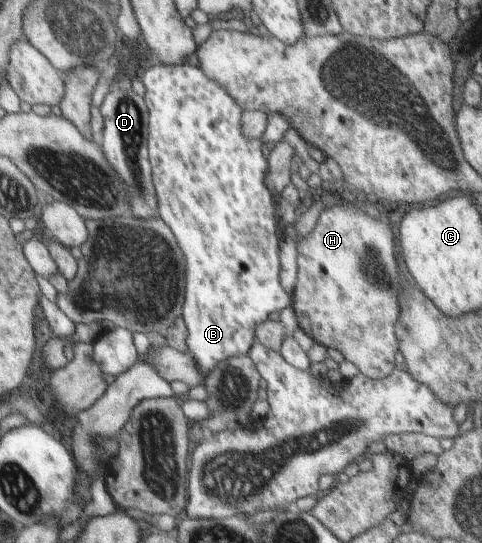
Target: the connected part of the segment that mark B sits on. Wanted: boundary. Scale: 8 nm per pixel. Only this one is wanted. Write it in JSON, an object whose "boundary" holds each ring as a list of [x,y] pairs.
{"boundary":[[[154,65],[153,67],[148,67],[140,69],[140,76],[138,78],[141,80],[144,88],[146,88],[146,94],[144,94],[144,102],[147,106],[147,153],[148,160],[151,166],[151,177],[152,177],[152,186],[155,192],[155,201],[157,202],[157,208],[160,214],[163,223],[168,226],[172,231],[174,238],[176,239],[177,245],[181,248],[183,255],[185,256],[185,285],[184,285],[184,302],[182,305],[182,316],[181,320],[185,324],[187,330],[187,337],[185,340],[187,350],[186,352],[193,358],[196,370],[202,376],[202,382],[204,377],[207,377],[220,362],[224,362],[227,358],[246,355],[249,352],[249,349],[253,346],[253,341],[255,340],[255,326],[259,322],[262,322],[264,319],[268,318],[270,312],[279,311],[283,308],[290,307],[290,300],[288,300],[288,294],[284,292],[282,286],[280,286],[280,264],[278,264],[278,240],[282,236],[283,232],[278,230],[278,224],[276,224],[276,218],[274,218],[274,202],[272,202],[272,192],[268,192],[268,173],[266,172],[266,158],[262,156],[263,150],[260,150],[260,142],[258,139],[248,139],[245,136],[244,128],[241,126],[241,114],[243,109],[237,105],[237,102],[234,102],[233,97],[225,91],[224,87],[218,86],[213,80],[206,78],[206,75],[197,67],[189,65]]]}

